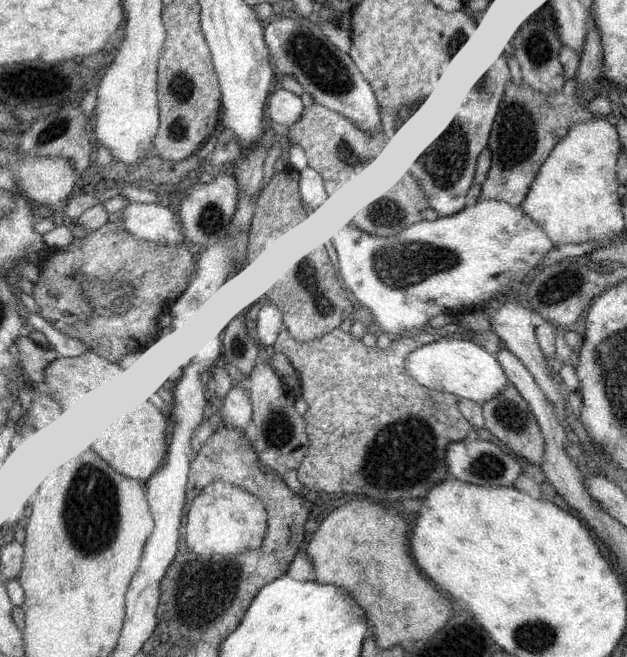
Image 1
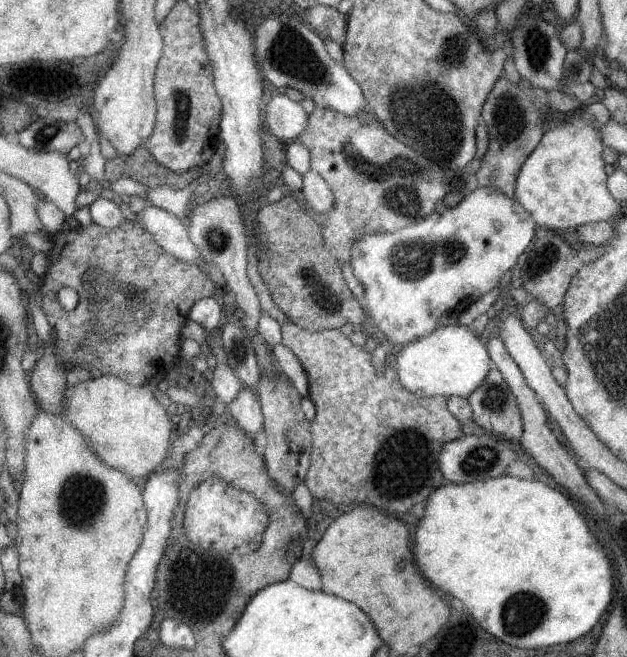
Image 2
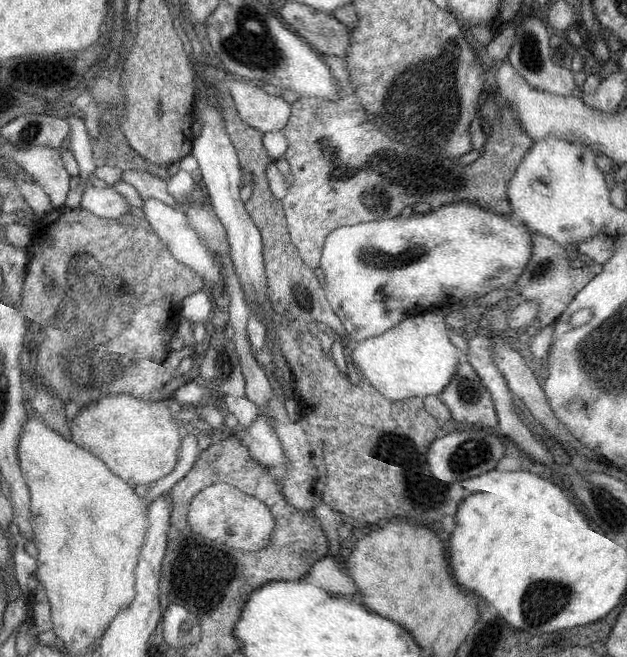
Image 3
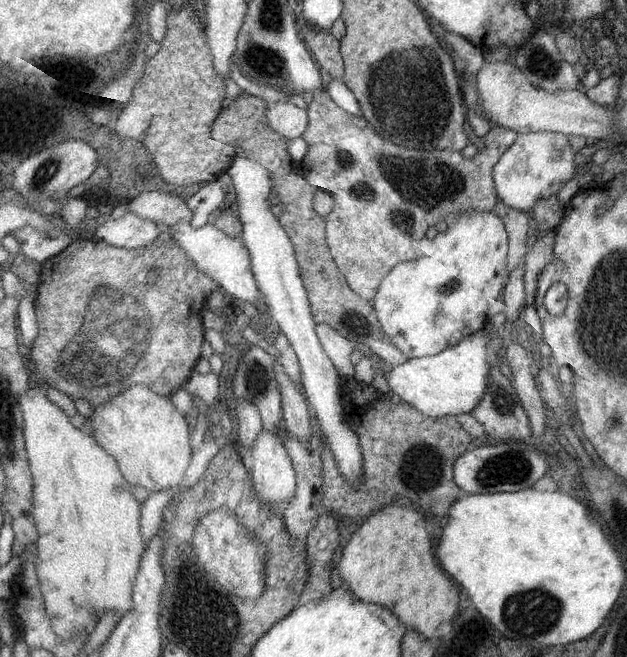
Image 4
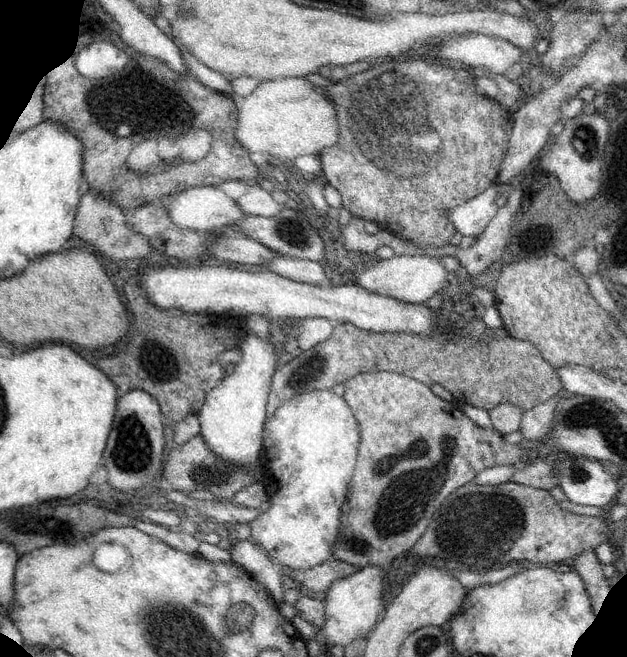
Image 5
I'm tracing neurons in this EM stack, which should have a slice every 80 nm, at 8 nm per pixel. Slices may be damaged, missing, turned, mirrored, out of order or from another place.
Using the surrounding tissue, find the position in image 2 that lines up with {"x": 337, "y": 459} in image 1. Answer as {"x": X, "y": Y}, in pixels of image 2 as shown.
{"x": 339, "y": 466}

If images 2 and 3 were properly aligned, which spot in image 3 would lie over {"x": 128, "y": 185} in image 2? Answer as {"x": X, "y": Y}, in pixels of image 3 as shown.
{"x": 115, "y": 172}

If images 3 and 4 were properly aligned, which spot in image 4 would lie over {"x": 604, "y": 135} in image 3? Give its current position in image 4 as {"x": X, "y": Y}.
{"x": 595, "y": 120}

